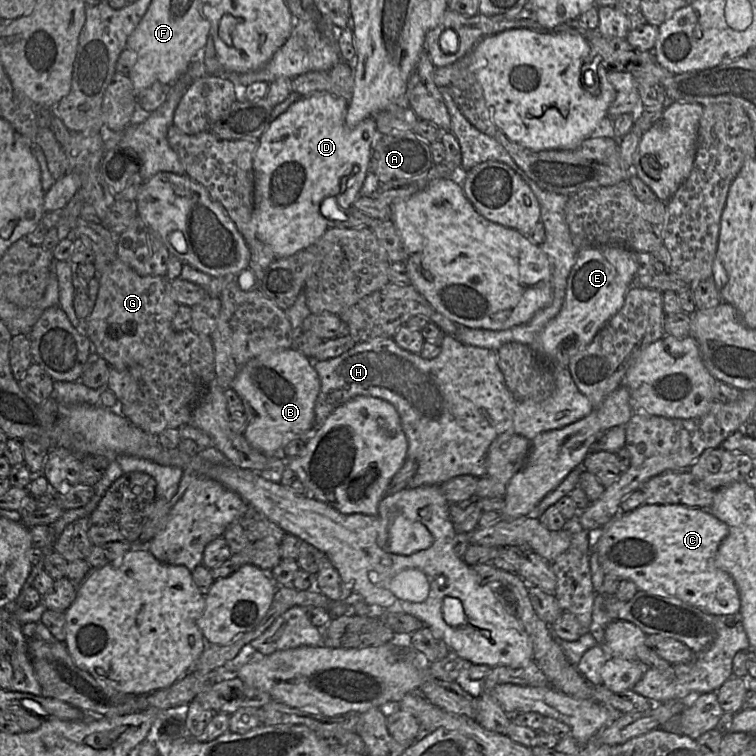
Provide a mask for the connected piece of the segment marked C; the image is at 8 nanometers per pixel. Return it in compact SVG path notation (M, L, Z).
M643 504L629 512L619 512L596 533L593 549L605 574L633 581L639 590L675 597L715 616L736 615L741 601L733 578L715 564L719 545L728 535L728 526L708 509L683 504Z

